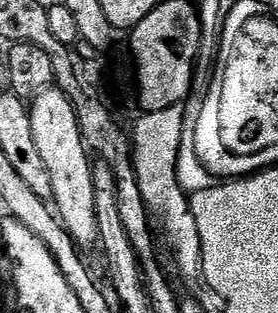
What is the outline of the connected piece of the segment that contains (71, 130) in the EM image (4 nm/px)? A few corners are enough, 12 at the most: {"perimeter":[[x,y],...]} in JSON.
{"perimeter":[[62,87],[35,95],[33,142],[76,244],[99,231],[93,160]]}

